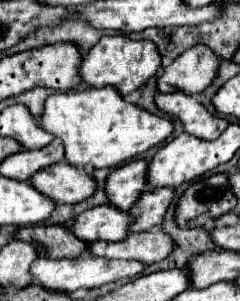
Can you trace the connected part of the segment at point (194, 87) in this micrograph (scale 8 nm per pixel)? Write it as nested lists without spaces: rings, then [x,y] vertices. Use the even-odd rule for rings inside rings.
[[[194,46],[180,54],[156,80],[158,92],[180,90],[190,96],[198,96],[210,86],[218,72],[218,58],[206,50],[206,46]]]

